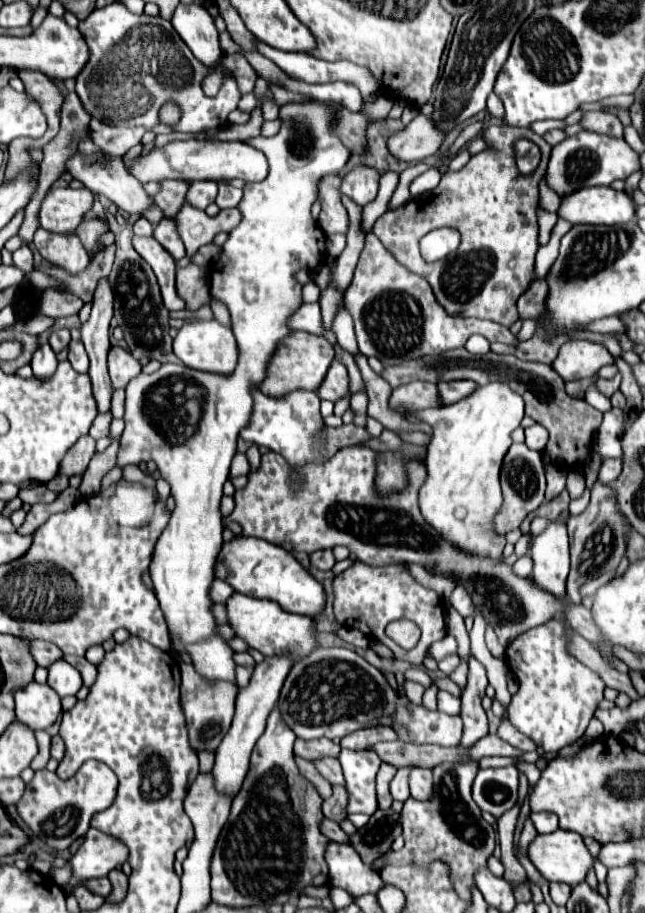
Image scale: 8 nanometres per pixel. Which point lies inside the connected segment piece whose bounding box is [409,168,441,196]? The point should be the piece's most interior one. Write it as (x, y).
(430, 179)

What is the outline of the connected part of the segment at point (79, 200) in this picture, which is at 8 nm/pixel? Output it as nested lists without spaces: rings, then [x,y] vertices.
[[[51,188],[43,200],[39,222],[49,232],[73,232],[91,210],[95,194],[89,188]]]

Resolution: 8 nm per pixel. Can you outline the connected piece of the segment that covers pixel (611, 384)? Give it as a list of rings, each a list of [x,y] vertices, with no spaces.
[[[617,374],[617,376],[611,378],[611,380],[603,380],[603,378],[597,378],[597,380],[595,380],[597,390],[599,390],[601,394],[605,394],[607,398],[613,396],[613,392],[619,390],[619,384],[621,384],[621,374]]]

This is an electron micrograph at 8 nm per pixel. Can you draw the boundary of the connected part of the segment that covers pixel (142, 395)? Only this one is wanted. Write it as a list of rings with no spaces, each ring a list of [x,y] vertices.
[[[305,102],[305,104],[287,104],[281,108],[279,118],[283,126],[273,138],[247,138],[245,142],[261,150],[269,160],[269,176],[259,184],[247,184],[243,190],[243,200],[239,210],[243,220],[237,228],[231,230],[229,240],[223,244],[223,254],[211,272],[211,294],[217,300],[225,302],[231,312],[233,334],[239,344],[239,364],[233,374],[219,376],[199,370],[189,370],[183,364],[163,364],[161,370],[153,374],[139,374],[127,384],[125,398],[125,430],[119,438],[117,466],[125,468],[127,464],[139,466],[141,462],[155,462],[161,478],[171,486],[171,496],[175,498],[175,510],[171,512],[169,524],[161,532],[155,552],[151,558],[151,580],[155,584],[157,600],[165,614],[173,648],[177,652],[189,652],[191,662],[207,680],[225,680],[235,682],[235,662],[233,650],[229,644],[215,636],[215,620],[209,600],[209,584],[215,578],[215,560],[223,544],[223,524],[219,502],[223,496],[223,484],[229,476],[229,466],[235,456],[235,446],[239,430],[249,424],[253,412],[251,386],[259,386],[265,376],[265,364],[277,342],[289,334],[287,318],[301,306],[301,284],[295,280],[297,270],[313,270],[325,252],[325,236],[319,230],[317,222],[311,218],[311,206],[317,198],[317,184],[327,174],[337,174],[349,160],[349,150],[341,144],[337,136],[331,134],[331,124],[335,118],[337,104],[333,102]]]

